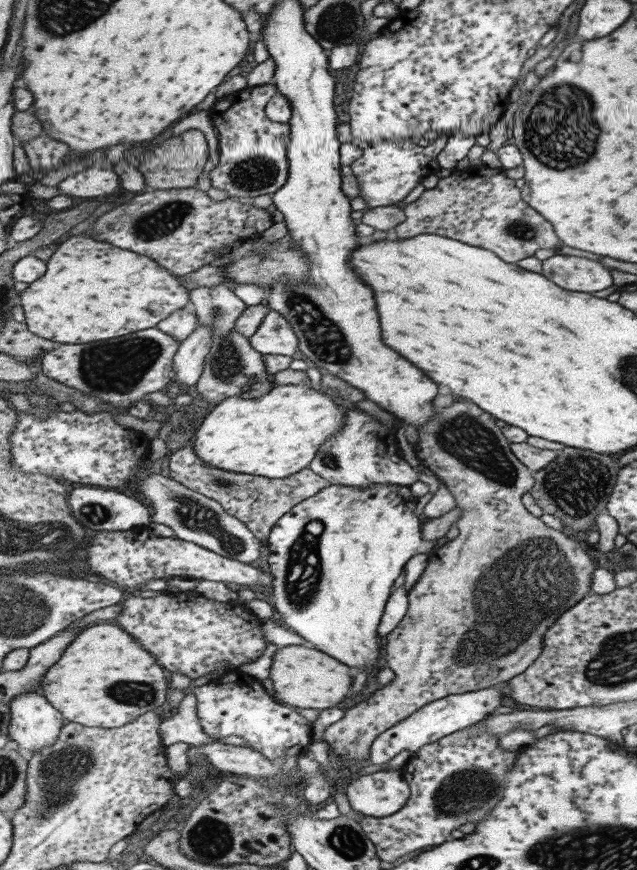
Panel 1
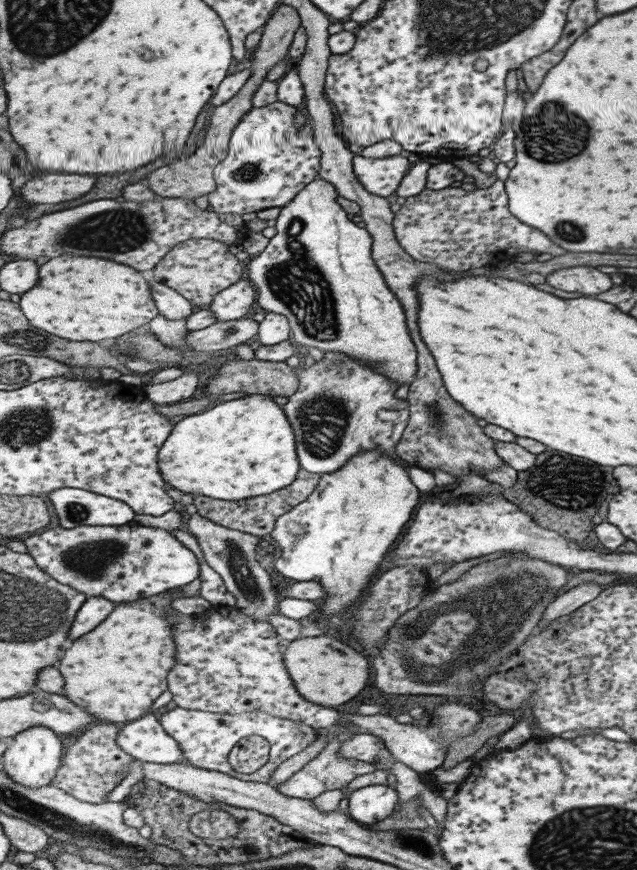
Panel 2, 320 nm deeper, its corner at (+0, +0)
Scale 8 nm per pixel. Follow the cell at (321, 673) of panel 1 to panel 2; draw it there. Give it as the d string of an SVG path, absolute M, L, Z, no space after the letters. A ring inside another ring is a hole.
M321 634L316 637L300 637L287 644L285 664L297 682L297 690L318 705L335 707L345 704L363 692L367 684L367 658L343 644L334 634Z

